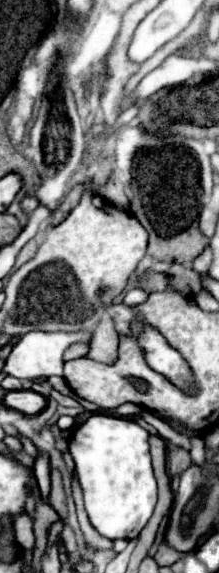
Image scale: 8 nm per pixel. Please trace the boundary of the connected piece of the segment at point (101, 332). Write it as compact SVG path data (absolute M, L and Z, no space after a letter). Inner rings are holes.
M103 316L101 322L95 326L95 330L91 332L91 340L89 344L89 352L87 356L91 360L97 362L105 362L105 364L113 364L117 360L117 344L119 344L119 334L113 328L113 318L111 316Z

